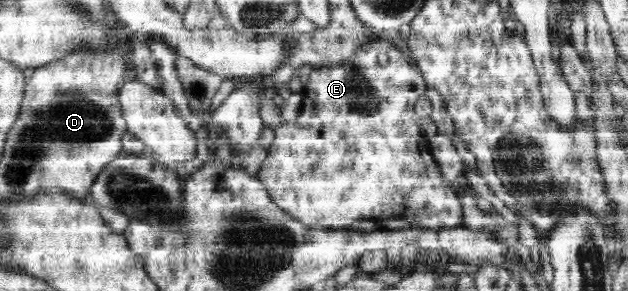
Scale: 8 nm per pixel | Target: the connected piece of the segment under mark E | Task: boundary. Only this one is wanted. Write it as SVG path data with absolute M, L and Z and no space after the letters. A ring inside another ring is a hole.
M384 39L364 43L341 65L313 68L313 71L309 74L308 84L302 92L301 113L297 121L295 123L284 122L275 130L273 143L268 148L268 157L262 162L262 168L258 172L258 179L266 187L265 190L270 199L306 227L310 226L312 229L325 229L326 231L346 229L346 226L350 226L350 224L361 219L379 221L382 218L405 220L414 227L425 226L426 229L434 231L461 226L463 223L463 207L456 194L455 185L446 183L442 179L440 167L436 165L436 161L432 157L431 146L428 146L428 141L426 141L428 138L424 138L421 133L422 118L415 111L416 102L420 100L422 94L426 94L428 88L423 74L414 67L410 58L390 41Z

